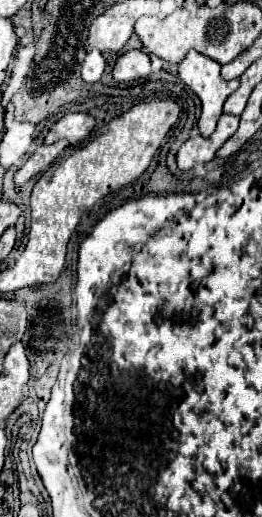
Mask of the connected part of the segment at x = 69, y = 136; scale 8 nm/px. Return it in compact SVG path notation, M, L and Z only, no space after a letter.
M67 113L61 117L45 137L45 145L51 145L59 139L67 139L71 145L81 143L95 127L95 119L89 113Z

